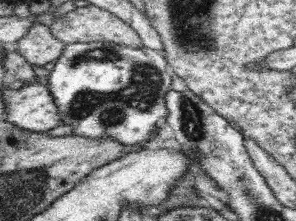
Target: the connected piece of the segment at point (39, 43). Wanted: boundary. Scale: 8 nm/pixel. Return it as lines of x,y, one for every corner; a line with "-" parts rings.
34,22
24,38
17,41
18,52
32,65
44,66
62,56
65,44
56,39
50,27

